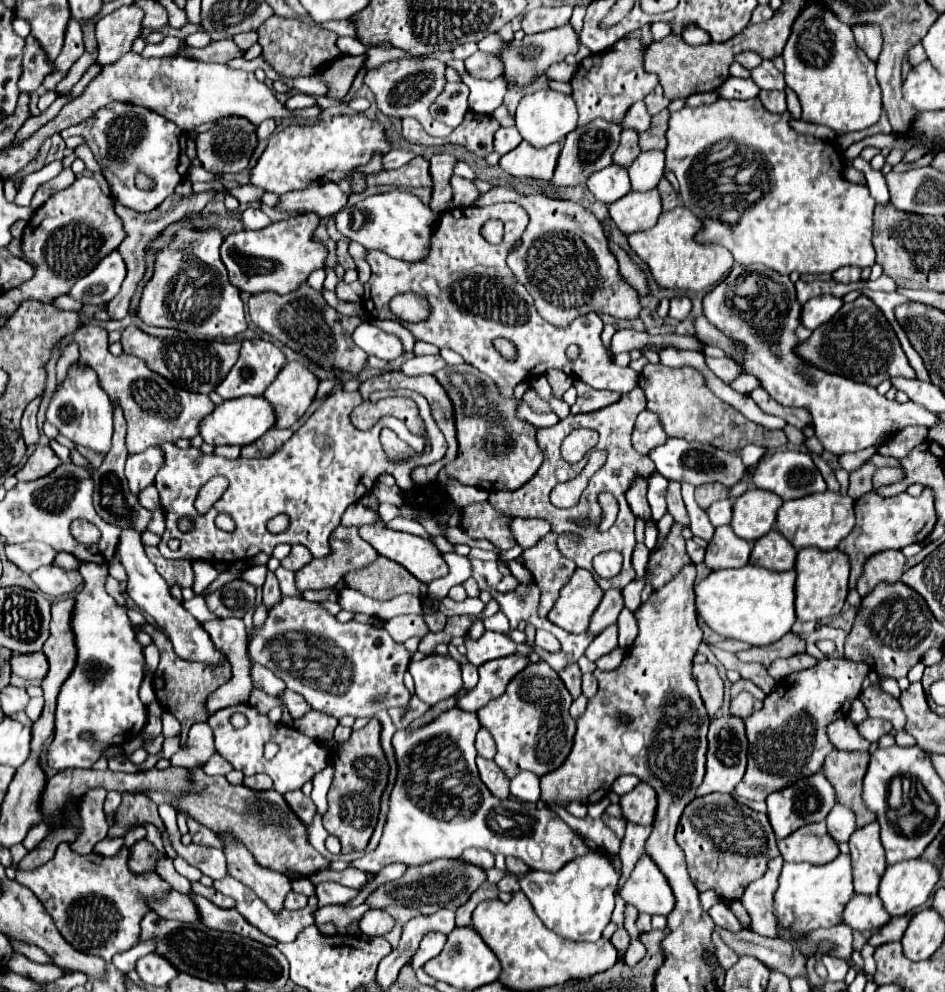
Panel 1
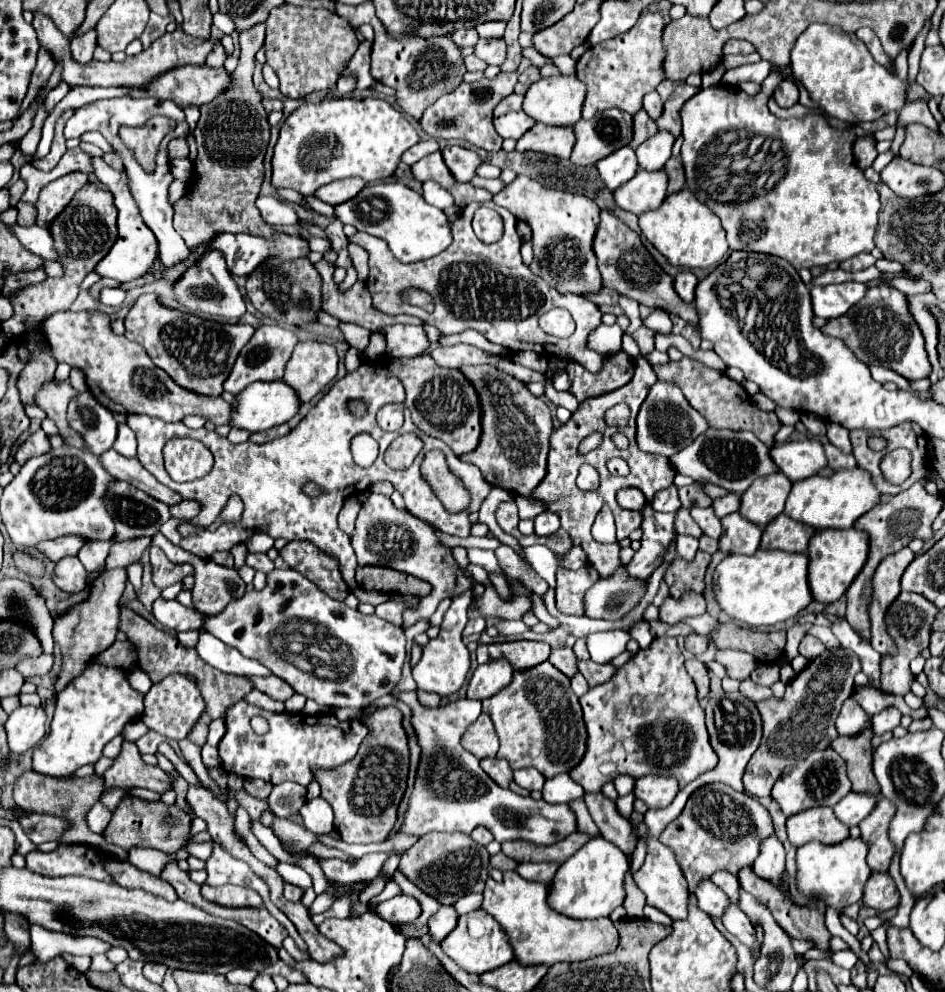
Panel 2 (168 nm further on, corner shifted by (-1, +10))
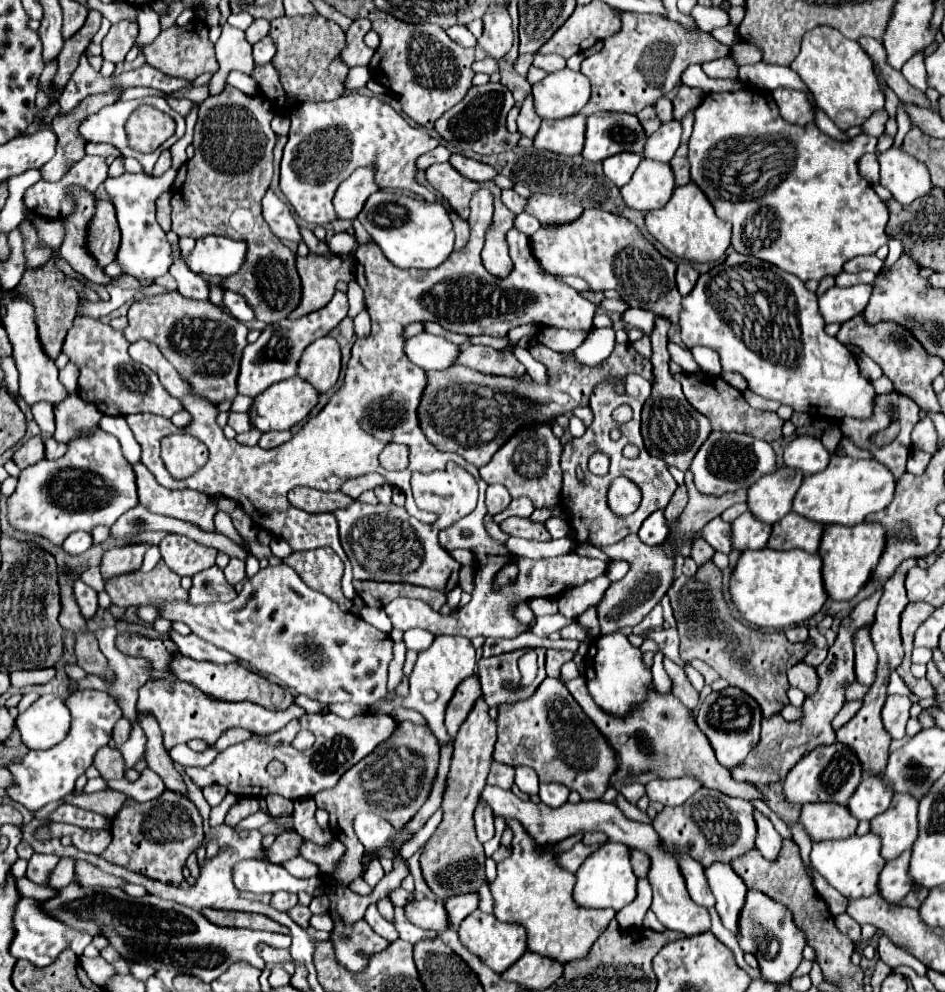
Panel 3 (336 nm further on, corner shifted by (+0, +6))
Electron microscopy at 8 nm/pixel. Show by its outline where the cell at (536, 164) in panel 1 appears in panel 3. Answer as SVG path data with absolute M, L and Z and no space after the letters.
M574 114L564 120L542 120L542 126L534 138L534 146L564 156L580 154L584 148L586 116Z

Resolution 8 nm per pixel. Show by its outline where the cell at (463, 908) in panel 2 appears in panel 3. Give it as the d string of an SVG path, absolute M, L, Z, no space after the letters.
M484 880L484 884L482 884L482 890L480 890L480 894L482 894L482 904L478 906L482 912L492 912L492 908L494 908L494 898L492 898L492 894L490 894L490 884L488 884L488 880Z

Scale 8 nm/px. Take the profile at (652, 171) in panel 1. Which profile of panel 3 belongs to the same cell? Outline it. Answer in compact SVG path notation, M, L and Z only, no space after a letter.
M670 120L670 122L662 124L658 128L658 132L654 132L648 138L644 158L652 158L652 160L658 160L658 162L668 162L680 146L680 136L682 136L680 122Z

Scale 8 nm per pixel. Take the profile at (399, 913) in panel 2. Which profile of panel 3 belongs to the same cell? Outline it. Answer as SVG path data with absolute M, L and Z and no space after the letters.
M416 900L406 906L406 916L412 924L424 928L424 930L434 930L434 932L444 932L450 928L448 912L444 908L444 902L434 902L434 900Z

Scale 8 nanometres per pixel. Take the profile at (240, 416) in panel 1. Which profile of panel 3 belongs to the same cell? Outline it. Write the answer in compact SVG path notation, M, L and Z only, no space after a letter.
M300 376L278 382L254 398L254 428L258 428L260 432L290 430L294 424L302 422L310 414L310 410L318 404L318 396L318 390Z

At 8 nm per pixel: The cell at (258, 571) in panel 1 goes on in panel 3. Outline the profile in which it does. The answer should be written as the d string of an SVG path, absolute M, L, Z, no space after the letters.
M230 558L228 566L224 568L224 576L226 576L228 584L232 584L232 586L238 586L240 582L244 582L244 580L246 580L246 568L244 568L244 560Z

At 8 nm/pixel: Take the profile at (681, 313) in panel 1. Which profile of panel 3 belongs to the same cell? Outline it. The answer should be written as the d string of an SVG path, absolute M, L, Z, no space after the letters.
M688 262L678 264L676 282L678 282L678 290L680 290L682 296L688 296L688 294L690 294L690 290L692 290L694 284L696 284L696 280L698 280L698 270L696 270L692 264L688 264Z

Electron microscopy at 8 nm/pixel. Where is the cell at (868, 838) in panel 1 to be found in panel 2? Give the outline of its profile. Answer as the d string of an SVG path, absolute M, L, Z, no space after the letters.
M879 798L873 812L859 824L861 838L869 846L867 864L873 872L887 872L893 856L893 844L887 836L887 824L895 814L893 804L887 798Z

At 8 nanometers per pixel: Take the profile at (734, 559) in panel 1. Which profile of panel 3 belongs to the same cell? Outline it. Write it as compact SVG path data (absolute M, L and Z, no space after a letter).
M744 512L732 522L732 546L740 552L748 548L764 548L770 532L770 524L758 520L752 512Z

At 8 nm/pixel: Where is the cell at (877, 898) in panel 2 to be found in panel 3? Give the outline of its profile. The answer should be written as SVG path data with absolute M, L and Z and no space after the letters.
M910 850L902 852L896 860L890 860L880 874L880 896L890 904L898 904L912 888L912 878L908 874Z

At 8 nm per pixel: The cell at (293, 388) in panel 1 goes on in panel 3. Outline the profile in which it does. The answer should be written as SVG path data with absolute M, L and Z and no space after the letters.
M332 336L314 340L302 354L298 374L310 380L318 392L330 390L340 376L340 344Z

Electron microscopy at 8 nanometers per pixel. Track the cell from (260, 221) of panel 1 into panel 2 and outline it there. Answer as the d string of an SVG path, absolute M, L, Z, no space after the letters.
M259 196L257 208L259 208L259 212L267 224L281 226L281 224L297 222L295 210L289 204L285 204L283 200L277 200L275 196Z

